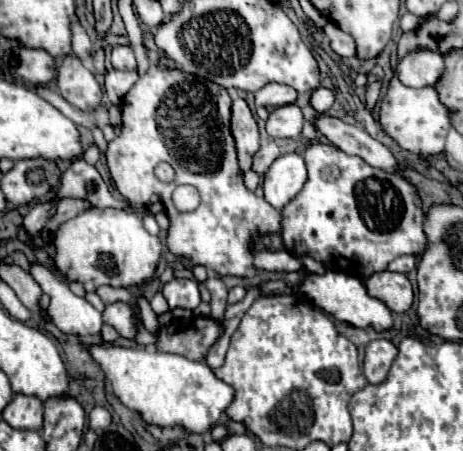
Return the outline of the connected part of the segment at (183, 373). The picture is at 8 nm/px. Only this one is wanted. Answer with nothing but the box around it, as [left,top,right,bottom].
[89,345,235,434]

